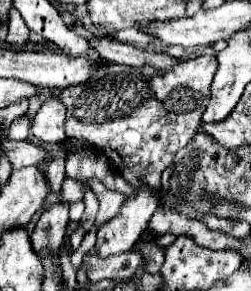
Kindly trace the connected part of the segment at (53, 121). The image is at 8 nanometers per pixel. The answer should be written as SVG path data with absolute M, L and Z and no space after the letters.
M52 95L42 103L38 109L36 117L32 119L32 133L40 141L46 143L60 143L66 141L64 133L64 117L66 117L66 107L62 107L62 101Z

